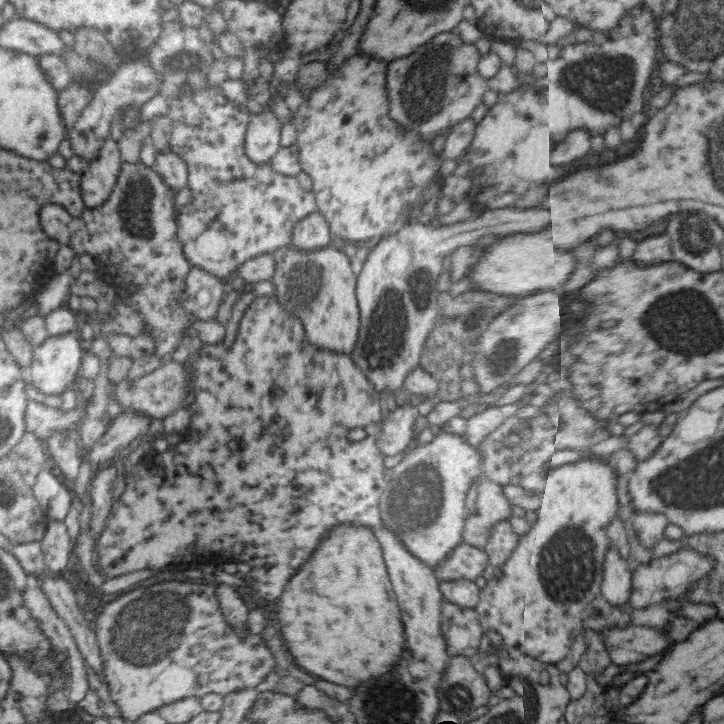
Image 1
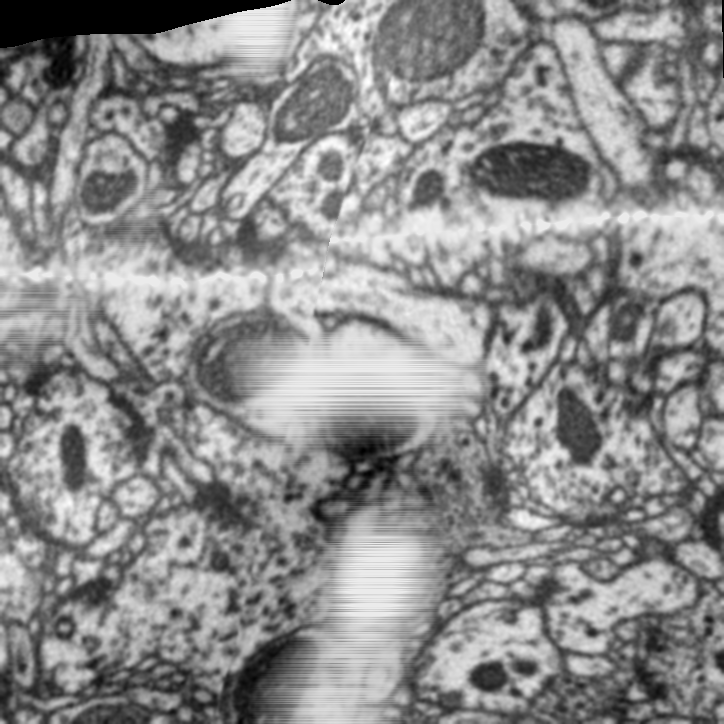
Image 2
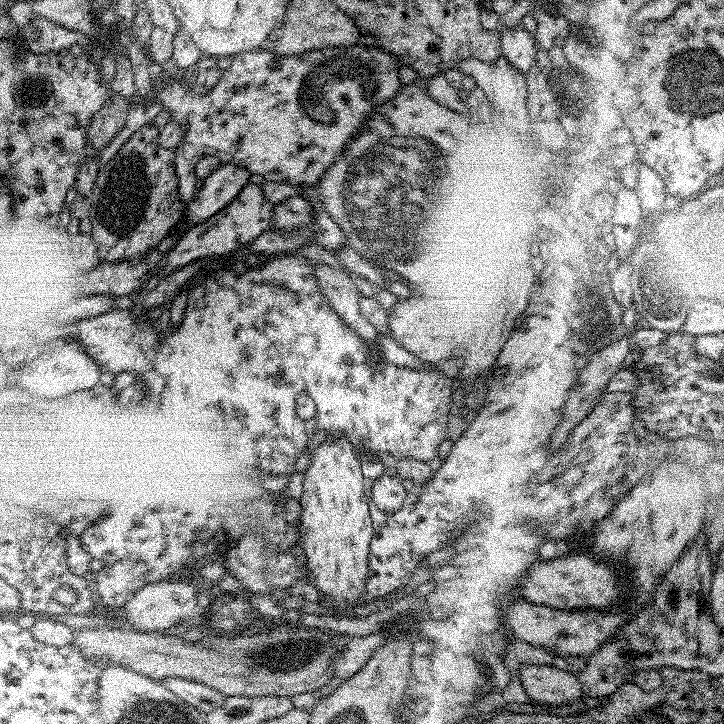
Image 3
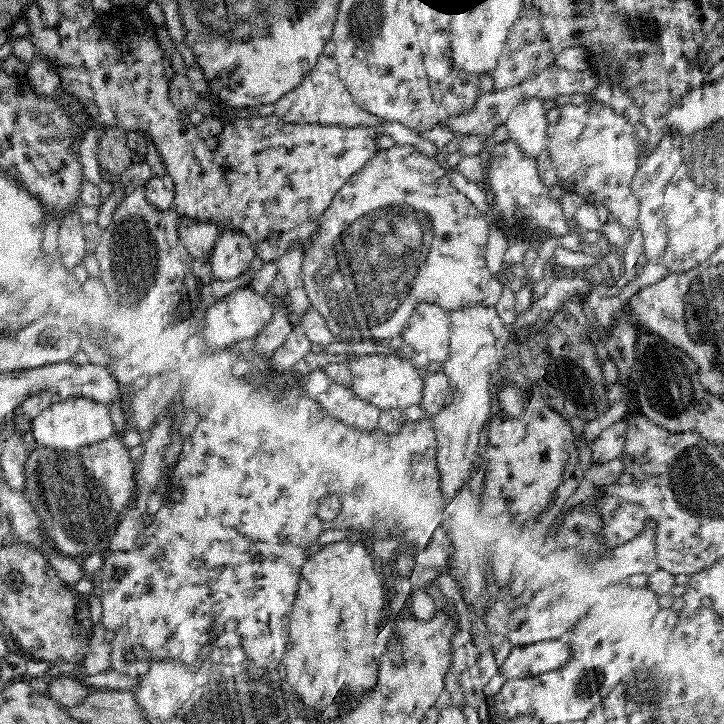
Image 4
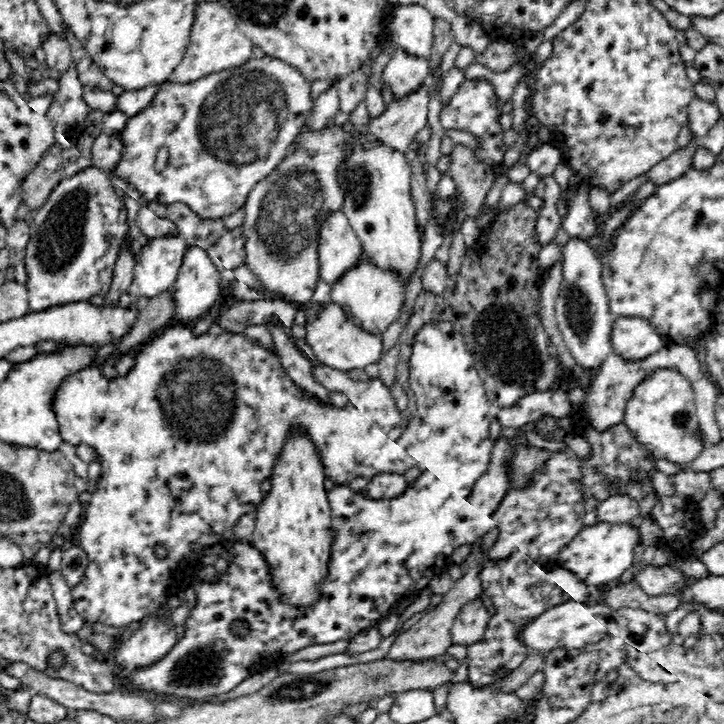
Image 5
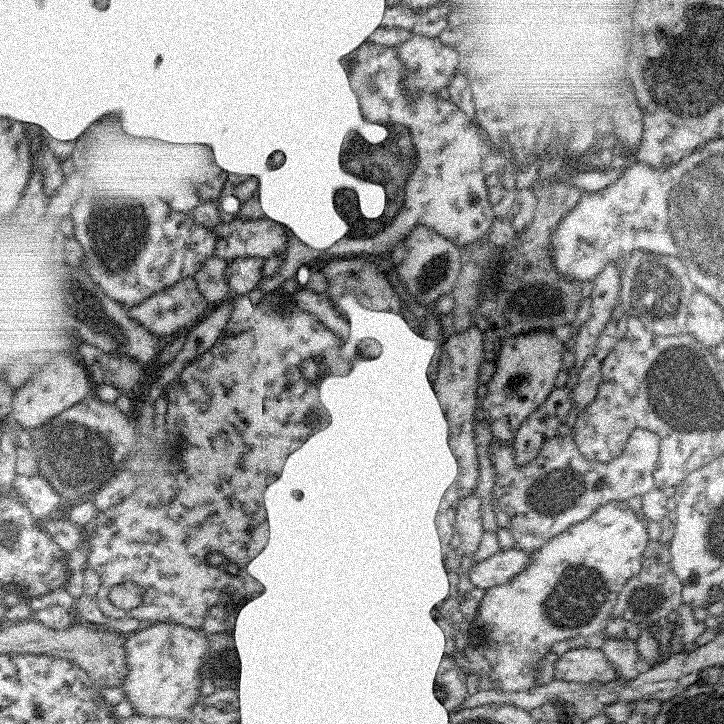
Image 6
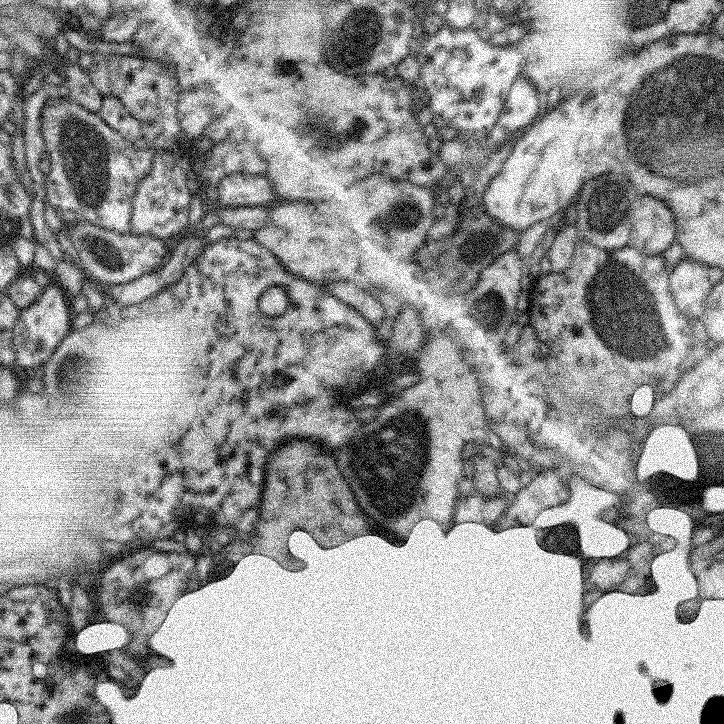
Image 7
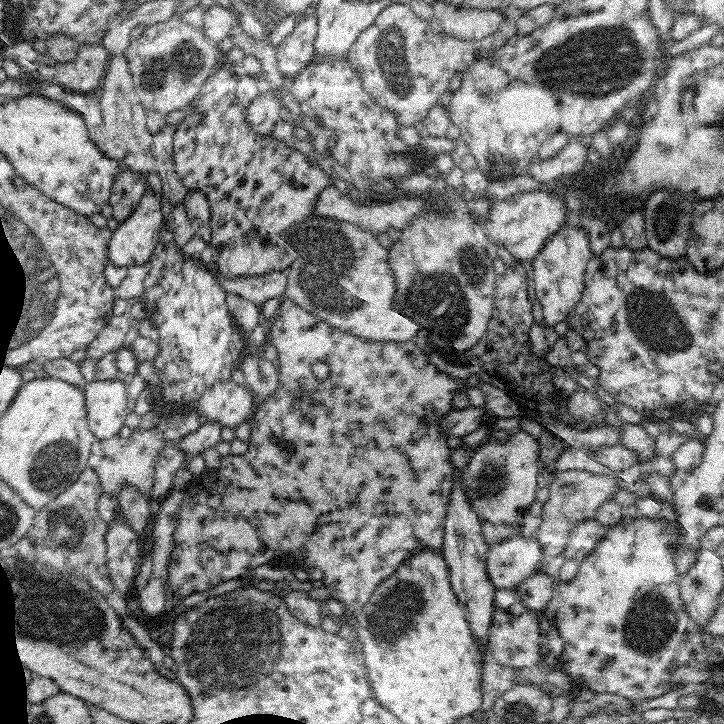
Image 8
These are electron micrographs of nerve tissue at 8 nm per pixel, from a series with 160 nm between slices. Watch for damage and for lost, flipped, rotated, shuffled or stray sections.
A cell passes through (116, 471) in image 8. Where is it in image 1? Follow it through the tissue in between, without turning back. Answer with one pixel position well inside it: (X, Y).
(44, 421)

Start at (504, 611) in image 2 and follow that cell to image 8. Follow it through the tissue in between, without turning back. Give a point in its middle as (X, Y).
(619, 630)

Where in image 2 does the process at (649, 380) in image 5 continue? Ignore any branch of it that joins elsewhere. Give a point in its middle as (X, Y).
(682, 415)

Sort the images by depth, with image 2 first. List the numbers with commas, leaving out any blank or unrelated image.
2, 8, 1, 7, 6, 4, 3, 5

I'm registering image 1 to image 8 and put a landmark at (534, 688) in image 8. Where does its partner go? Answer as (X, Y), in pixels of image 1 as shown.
(469, 677)

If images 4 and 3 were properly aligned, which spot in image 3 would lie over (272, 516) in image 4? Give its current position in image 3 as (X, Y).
(268, 429)

